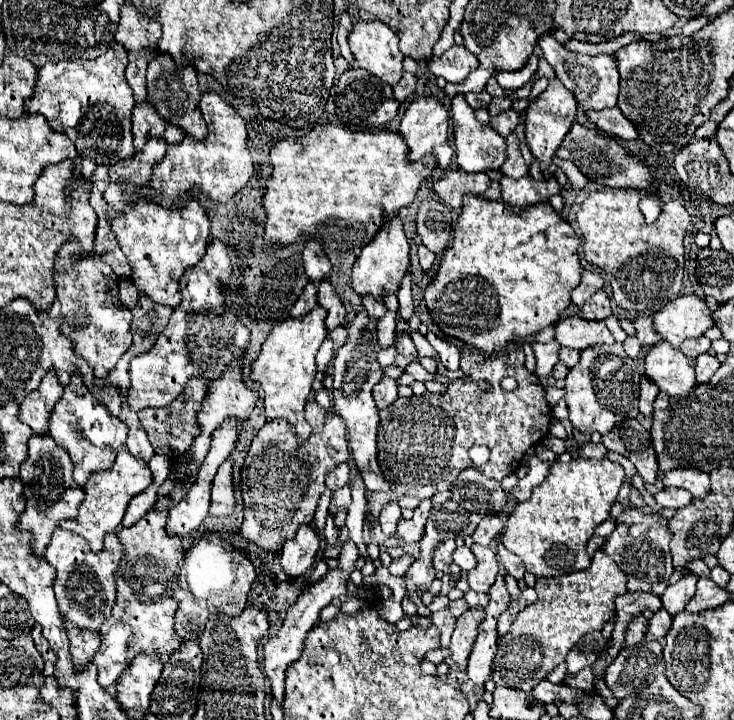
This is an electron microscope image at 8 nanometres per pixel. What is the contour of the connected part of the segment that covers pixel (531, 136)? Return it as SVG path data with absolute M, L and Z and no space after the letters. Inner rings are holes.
M558 78L550 80L548 88L528 106L528 110L526 110L526 142L528 142L528 148L534 154L534 158L540 162L540 170L546 170L552 164L556 148L568 134L574 118L576 118L574 94L570 90L566 90Z

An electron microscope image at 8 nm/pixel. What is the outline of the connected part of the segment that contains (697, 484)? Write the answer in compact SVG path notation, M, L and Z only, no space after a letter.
M674 468L670 472L664 472L662 482L666 486L676 486L688 490L694 498L704 498L710 494L710 480L708 474L694 468Z

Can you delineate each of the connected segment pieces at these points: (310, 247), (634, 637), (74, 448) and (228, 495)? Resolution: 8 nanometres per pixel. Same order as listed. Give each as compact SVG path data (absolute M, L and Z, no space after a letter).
M310 240L306 242L304 246L304 252L302 252L302 262L304 262L304 268L306 268L306 274L310 280L314 282L322 282L324 278L330 276L330 260L322 248L322 244L318 244L316 240Z
M642 614L636 616L636 618L628 624L628 628L626 628L626 646L642 642L642 638L644 638L644 634L646 634L646 626L648 626L648 620L646 620Z
M76 372L56 402L50 418L50 436L68 450L74 462L74 480L84 486L92 472L110 468L114 464L116 450L126 442L126 434L126 424L112 416L108 408L88 392L82 382L82 374Z
M228 458L216 472L212 484L212 504L210 514L228 516L234 510L234 480L232 480L232 458Z

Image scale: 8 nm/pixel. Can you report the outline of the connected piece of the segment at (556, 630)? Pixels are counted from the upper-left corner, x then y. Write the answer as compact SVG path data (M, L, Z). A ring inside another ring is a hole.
M596 550L590 568L566 576L538 578L534 590L538 600L524 608L510 632L498 640L498 652L492 662L492 680L496 684L524 692L532 692L532 686L562 664L580 636L602 630L604 624L614 618L614 598L626 592L626 574L606 552ZM568 630L572 630L572 634Z

